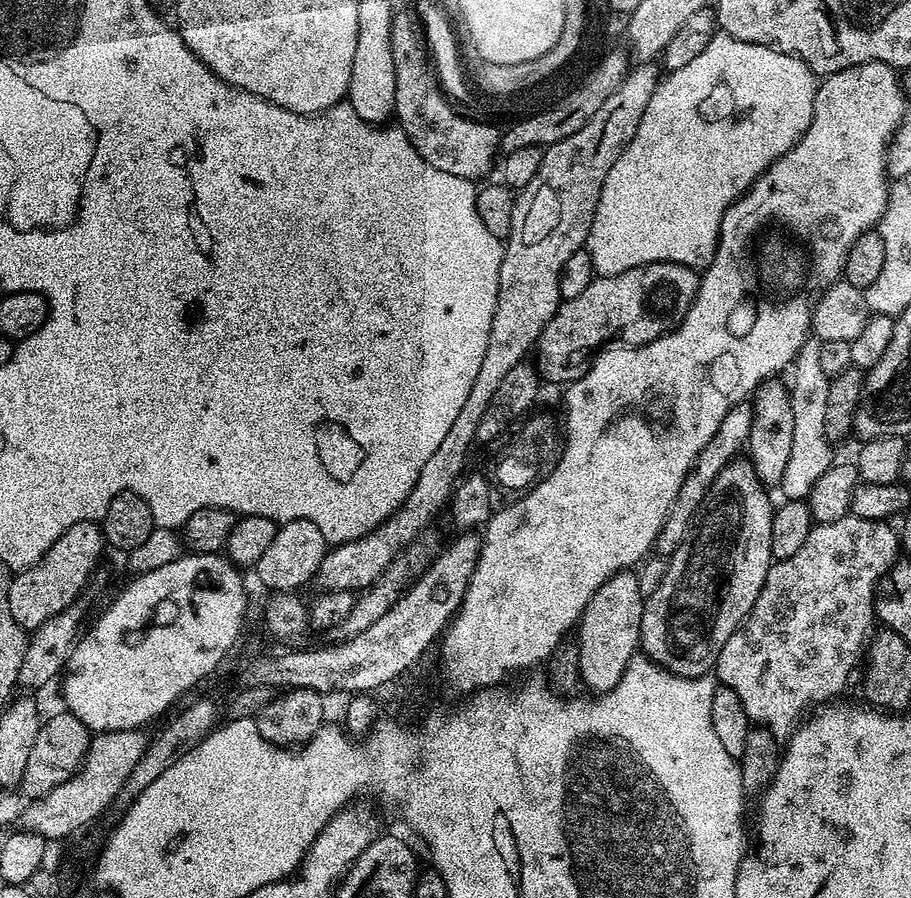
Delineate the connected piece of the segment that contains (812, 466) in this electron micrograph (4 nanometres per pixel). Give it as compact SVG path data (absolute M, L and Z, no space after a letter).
M809 338L800 347L799 354L792 364L794 370L793 382L789 385L791 410L794 415L793 445L790 448L790 461L786 462L782 482L778 485L784 500L807 499L809 490L831 468L834 463L831 441L825 436L824 420L826 420L826 406L828 404L828 390L830 377L822 370L821 346L822 342L816 338Z

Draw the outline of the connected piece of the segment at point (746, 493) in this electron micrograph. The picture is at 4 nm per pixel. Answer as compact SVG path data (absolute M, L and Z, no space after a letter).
M747 458L730 461L716 477L711 477L708 491L704 493L704 501L701 502L700 508L694 514L692 523L688 525L688 533L684 536L684 541L678 546L678 550L672 552L670 559L667 561L667 564L669 563L668 569L665 570L664 577L660 580L660 585L652 593L650 591L647 593L644 602L640 648L643 655L659 664L664 671L672 672L676 676L686 676L689 678L709 675L715 669L718 662L718 654L722 654L722 646L728 641L730 634L734 634L740 628L740 625L748 619L754 602L758 602L758 594L766 582L766 574L774 563L772 551L770 550L770 522L772 521L774 503L772 504L771 498L768 497L768 492L769 489L758 478L752 461Z

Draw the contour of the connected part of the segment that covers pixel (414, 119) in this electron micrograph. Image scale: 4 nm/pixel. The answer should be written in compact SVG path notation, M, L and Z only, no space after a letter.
M414 10L408 12L393 11L392 25L390 26L390 50L394 50L394 74L396 75L394 88L394 113L395 123L404 131L406 138L438 170L446 170L446 174L454 174L458 178L469 182L479 181L479 176L484 176L492 168L496 160L496 154L501 151L501 129L492 124L485 124L479 119L467 120L459 116L450 103L449 97L441 91L440 82L437 79L436 69L430 59L426 34L423 30L423 22Z

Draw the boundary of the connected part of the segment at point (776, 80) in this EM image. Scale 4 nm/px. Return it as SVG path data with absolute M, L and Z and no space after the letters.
M717 31L714 38L706 45L706 50L698 54L682 70L668 72L657 84L654 94L650 98L650 106L646 106L646 114L642 114L642 122L638 122L638 130L634 138L618 154L614 166L610 166L610 174L606 174L606 182L602 186L602 194L598 198L596 213L592 219L592 225L588 231L586 247L596 276L613 276L622 274L631 268L640 268L643 264L654 262L670 262L681 264L687 268L703 270L708 267L709 262L716 253L716 240L720 236L720 227L724 211L729 208L737 196L747 192L752 181L760 176L770 167L782 154L786 154L802 138L802 134L810 126L814 114L814 98L818 87L818 77L802 62L799 56L791 56L780 52L774 46L767 44L751 44L742 42L730 34Z

